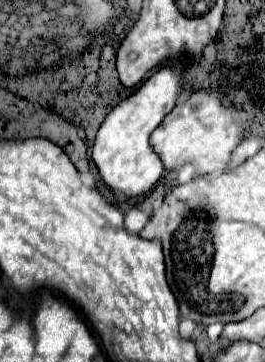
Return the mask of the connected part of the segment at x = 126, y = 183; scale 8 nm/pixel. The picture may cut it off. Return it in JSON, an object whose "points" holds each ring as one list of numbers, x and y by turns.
{"points":[[170,66,156,70,132,96,120,100,102,122,96,142,92,146,92,160,102,180,126,198,146,194,160,178,164,166,158,154,150,146,150,134,160,126,162,118,174,108,184,92,184,76,174,72]]}

